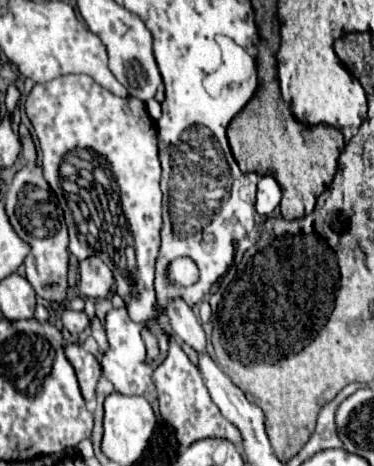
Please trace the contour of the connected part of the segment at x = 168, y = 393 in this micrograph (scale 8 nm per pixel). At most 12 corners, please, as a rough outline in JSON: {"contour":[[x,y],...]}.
{"contour":[[175,334],[155,368],[161,418],[179,446],[243,444]]}

